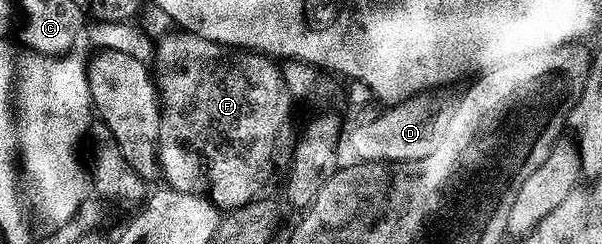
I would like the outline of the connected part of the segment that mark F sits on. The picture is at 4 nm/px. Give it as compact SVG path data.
M175 32L168 34L161 42L154 46L154 89L158 95L158 109L160 111L160 144L158 157L160 160L160 172L167 189L182 194L198 194L207 196L221 211L231 212L241 210L246 204L256 201L265 193L264 185L268 177L274 174L272 157L274 156L274 136L289 121L288 109L294 106L294 101L281 74L281 67L273 59L251 52L241 52L235 48L220 46L216 42L206 40L202 36L194 36L187 32Z

